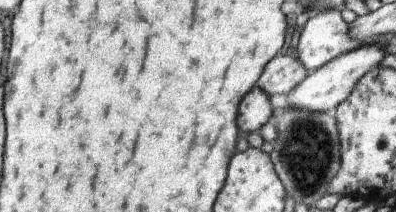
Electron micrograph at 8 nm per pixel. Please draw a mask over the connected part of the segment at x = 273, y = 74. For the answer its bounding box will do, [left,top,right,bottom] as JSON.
[257,55,307,96]

